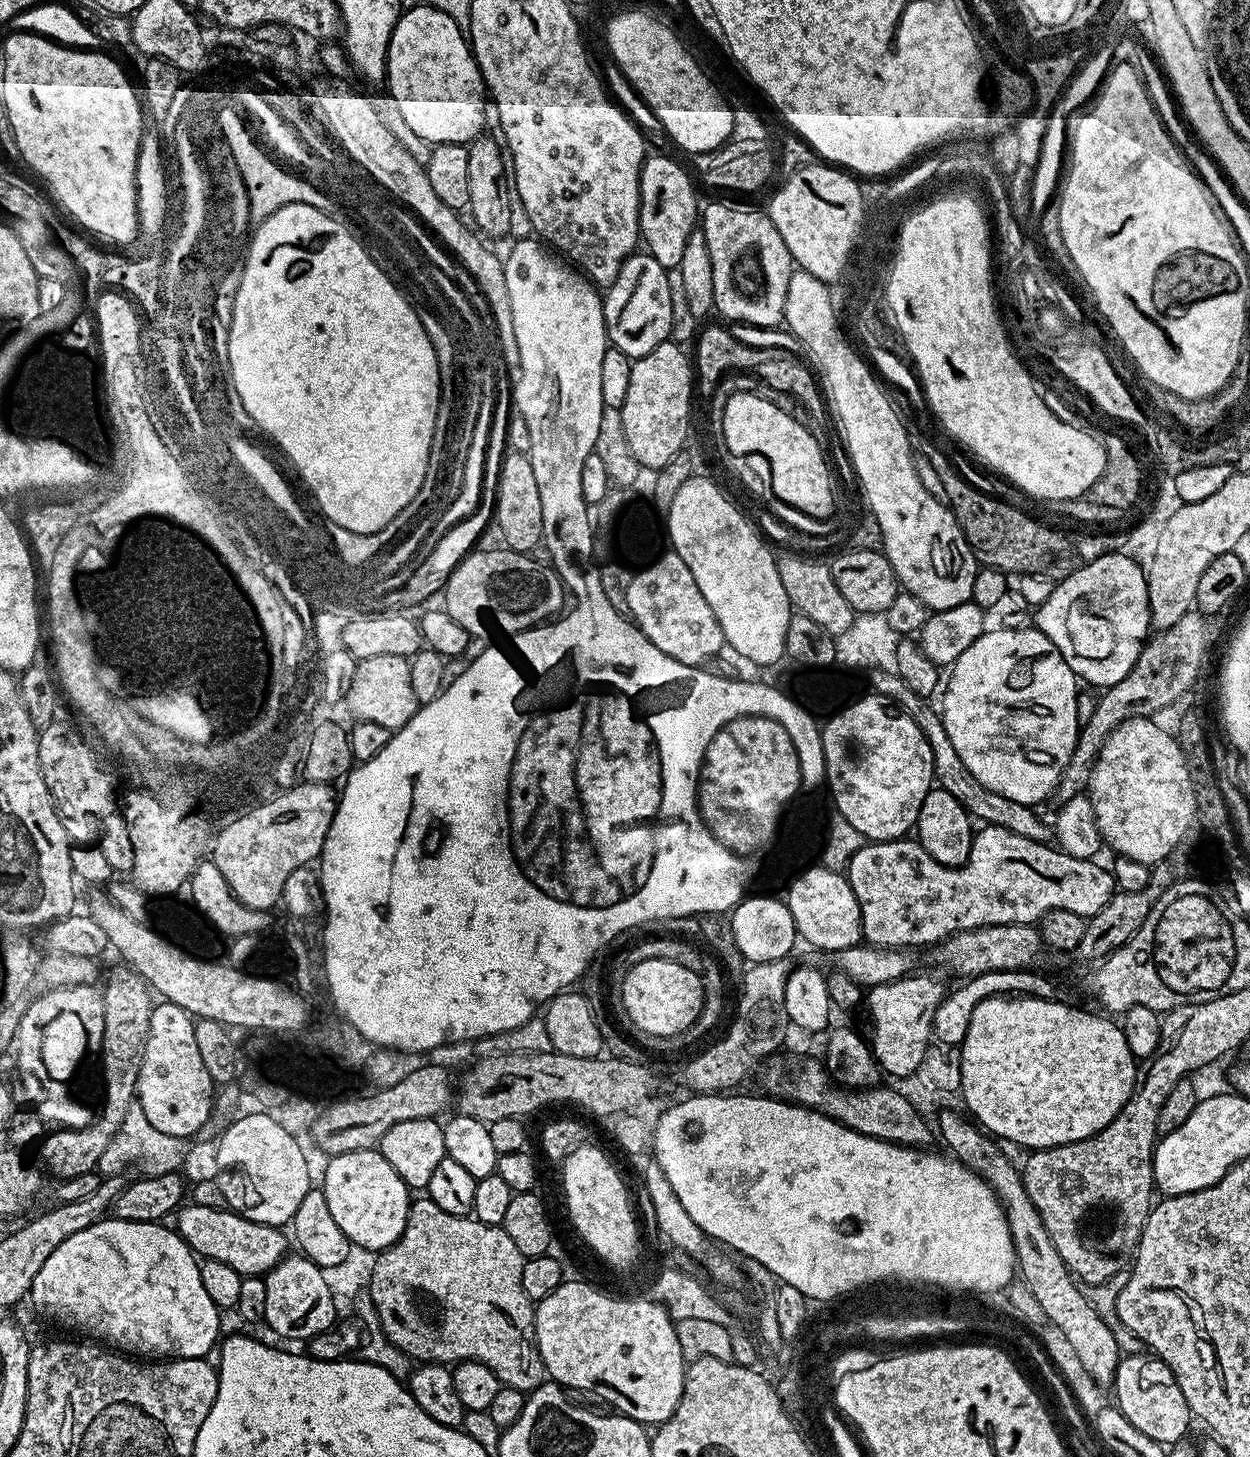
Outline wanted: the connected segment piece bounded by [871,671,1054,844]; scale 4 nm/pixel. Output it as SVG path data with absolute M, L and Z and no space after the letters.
M873 671L871 676L872 688L877 693L900 705L921 728L922 734L926 736L926 740L933 751L935 779L938 781L939 787L945 788L950 794L954 794L954 798L958 798L958 802L962 802L962 806L967 810L969 816L977 821L984 820L980 822L985 825L993 824L999 828L1010 830L1014 834L1022 834L1022 838L1030 838L1039 844L1049 843L1053 839L1053 825L1049 821L1047 824L1036 813L1039 811L1035 807L1022 802L1014 802L1010 798L982 786L982 782L978 782L978 778L974 778L974 774L970 774L970 770L966 770L966 762L962 762L962 758L958 758L958 750L954 750L954 745L950 742L950 734L946 734L943 715L937 709L935 712L928 705L931 703L925 697L914 694L914 690L910 690L910 686L906 686L906 682L902 682L902 678L897 676L895 672Z

